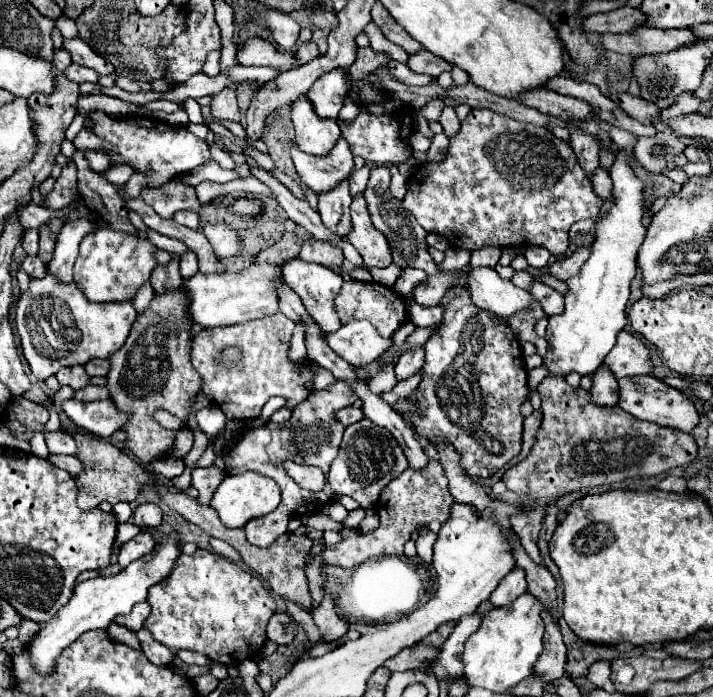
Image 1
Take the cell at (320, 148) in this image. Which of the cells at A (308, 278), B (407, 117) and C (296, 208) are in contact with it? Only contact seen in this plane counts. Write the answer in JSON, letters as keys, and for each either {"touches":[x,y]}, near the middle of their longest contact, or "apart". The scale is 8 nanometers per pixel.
{"A":"apart","B":{"touches":[339,127]},"C":"apart"}

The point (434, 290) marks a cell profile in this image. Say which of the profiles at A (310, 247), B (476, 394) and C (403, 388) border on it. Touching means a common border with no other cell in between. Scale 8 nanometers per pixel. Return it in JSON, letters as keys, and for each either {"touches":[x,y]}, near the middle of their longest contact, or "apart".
{"A":"apart","B":{"touches":[448,288]},"C":"apart"}

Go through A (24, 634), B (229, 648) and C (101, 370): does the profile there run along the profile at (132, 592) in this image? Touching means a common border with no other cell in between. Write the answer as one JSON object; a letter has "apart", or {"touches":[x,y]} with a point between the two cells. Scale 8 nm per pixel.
{"A":{"touches":[35,635]},"B":{"touches":[162,580]},"C":"apart"}

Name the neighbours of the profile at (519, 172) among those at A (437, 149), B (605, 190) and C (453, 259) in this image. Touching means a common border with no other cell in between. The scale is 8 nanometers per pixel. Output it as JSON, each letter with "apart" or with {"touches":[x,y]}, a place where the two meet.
{"A":{"touches":[445,154]},"B":{"touches":[594,192]},"C":{"touches":[459,248]}}

